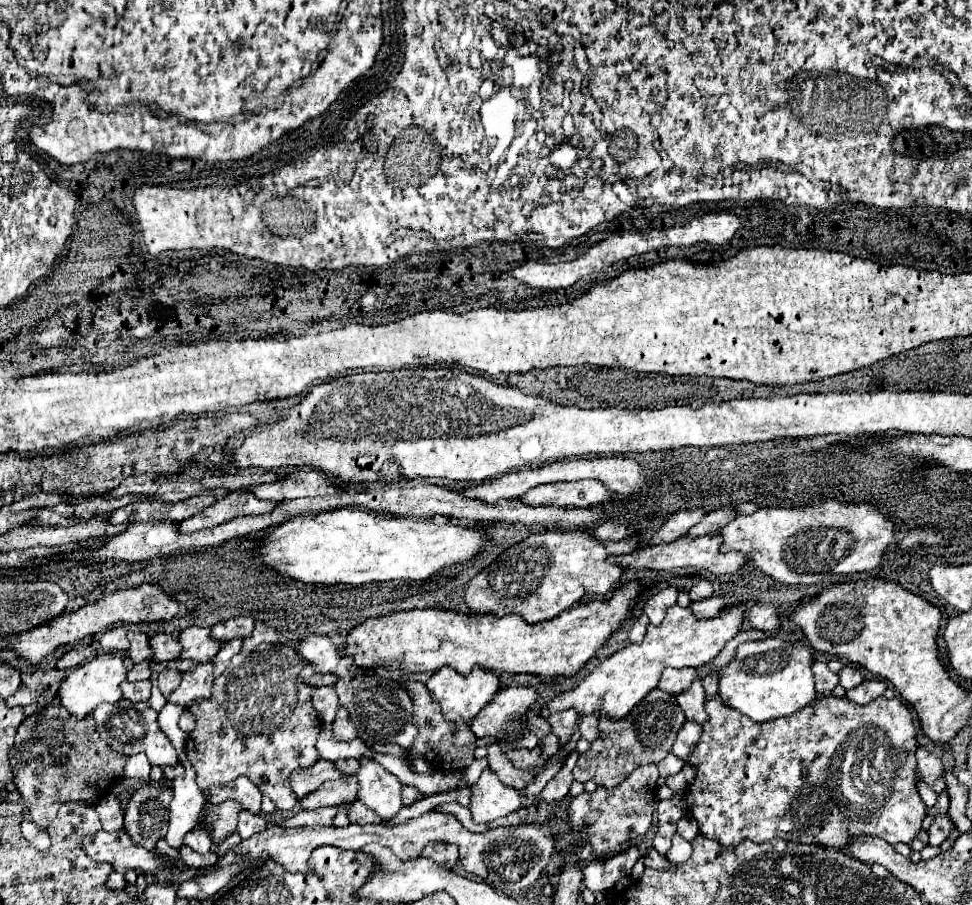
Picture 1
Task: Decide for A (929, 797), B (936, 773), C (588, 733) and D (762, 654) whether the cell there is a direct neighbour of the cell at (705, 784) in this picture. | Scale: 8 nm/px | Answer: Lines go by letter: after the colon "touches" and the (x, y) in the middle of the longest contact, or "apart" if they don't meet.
A: touches (918, 792)
B: touches (916, 761)
C: apart
D: touches (755, 720)

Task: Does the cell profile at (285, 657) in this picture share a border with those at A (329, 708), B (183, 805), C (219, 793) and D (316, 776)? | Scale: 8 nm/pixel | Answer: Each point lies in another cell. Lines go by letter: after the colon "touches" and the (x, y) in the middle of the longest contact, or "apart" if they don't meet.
A: touches (314, 709)
B: touches (194, 772)
C: touches (235, 778)
D: touches (290, 775)

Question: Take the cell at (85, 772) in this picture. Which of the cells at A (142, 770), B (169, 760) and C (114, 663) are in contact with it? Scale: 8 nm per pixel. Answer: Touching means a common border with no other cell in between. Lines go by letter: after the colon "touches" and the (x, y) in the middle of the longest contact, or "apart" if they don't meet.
A: touches (123, 765)
B: touches (105, 740)
C: touches (67, 713)

